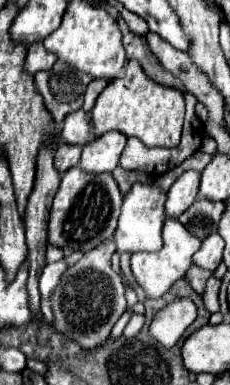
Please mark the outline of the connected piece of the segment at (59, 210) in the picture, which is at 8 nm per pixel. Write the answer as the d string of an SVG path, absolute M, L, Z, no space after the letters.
M74 166L62 176L60 188L54 196L48 222L48 242L58 248L88 252L98 244L102 244L104 240L114 238L120 206L122 206L122 194L110 172L90 174Z

